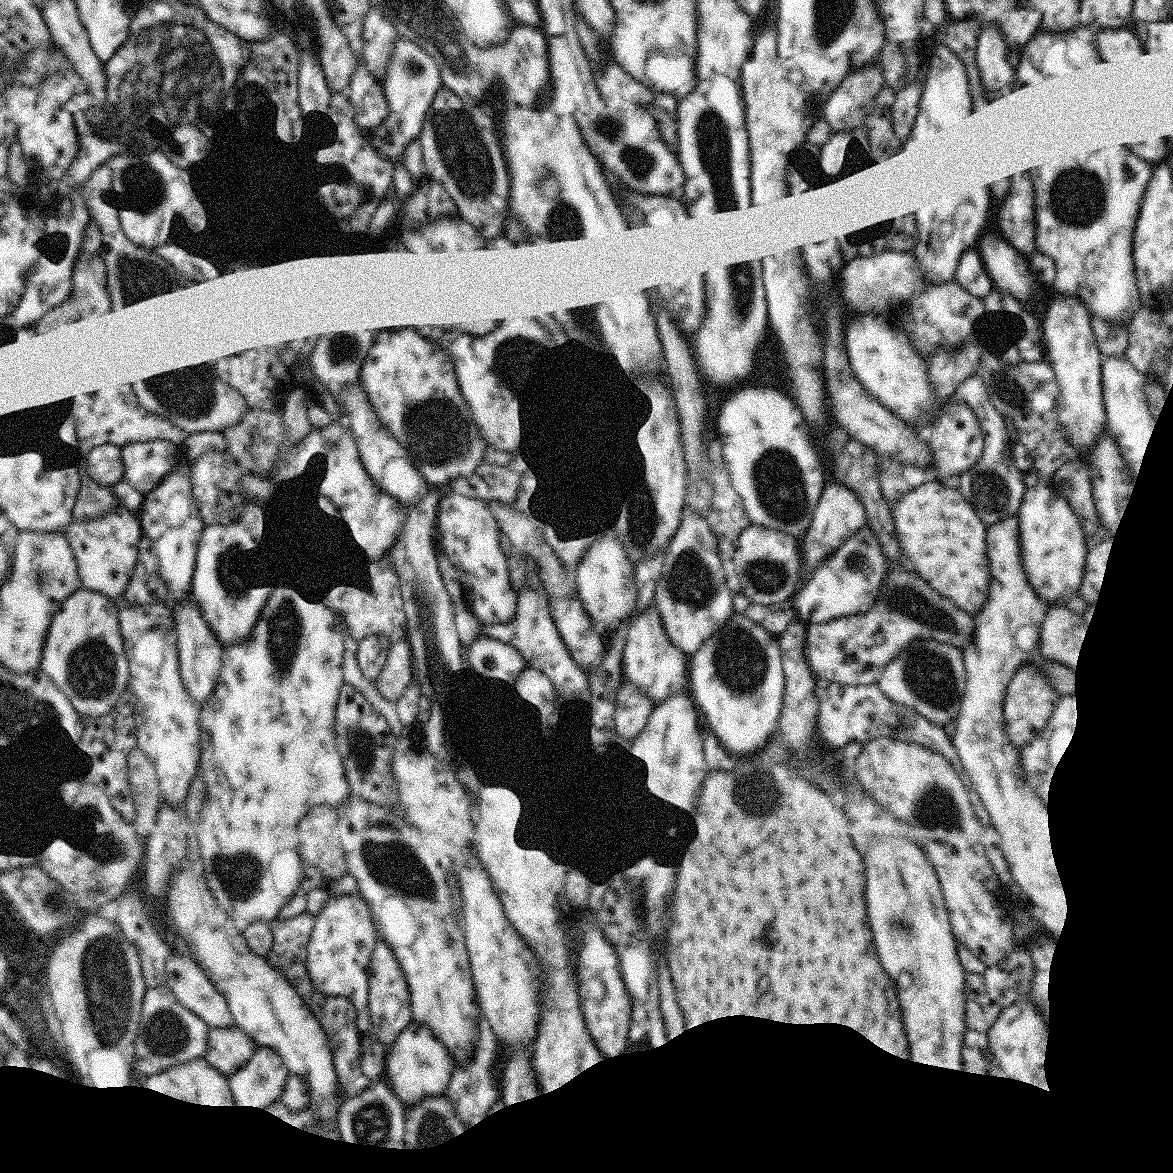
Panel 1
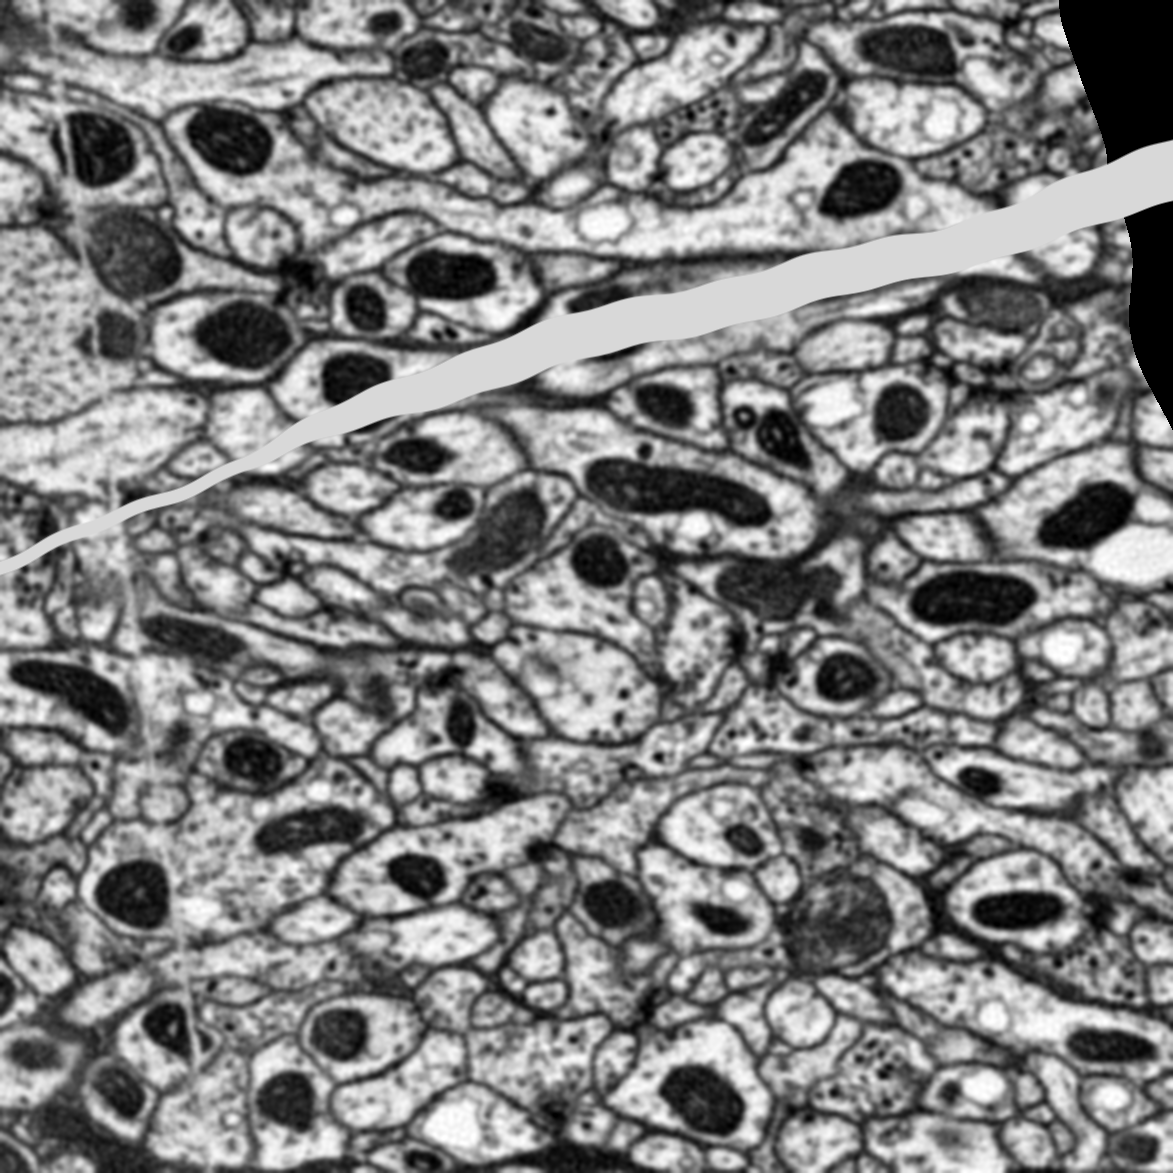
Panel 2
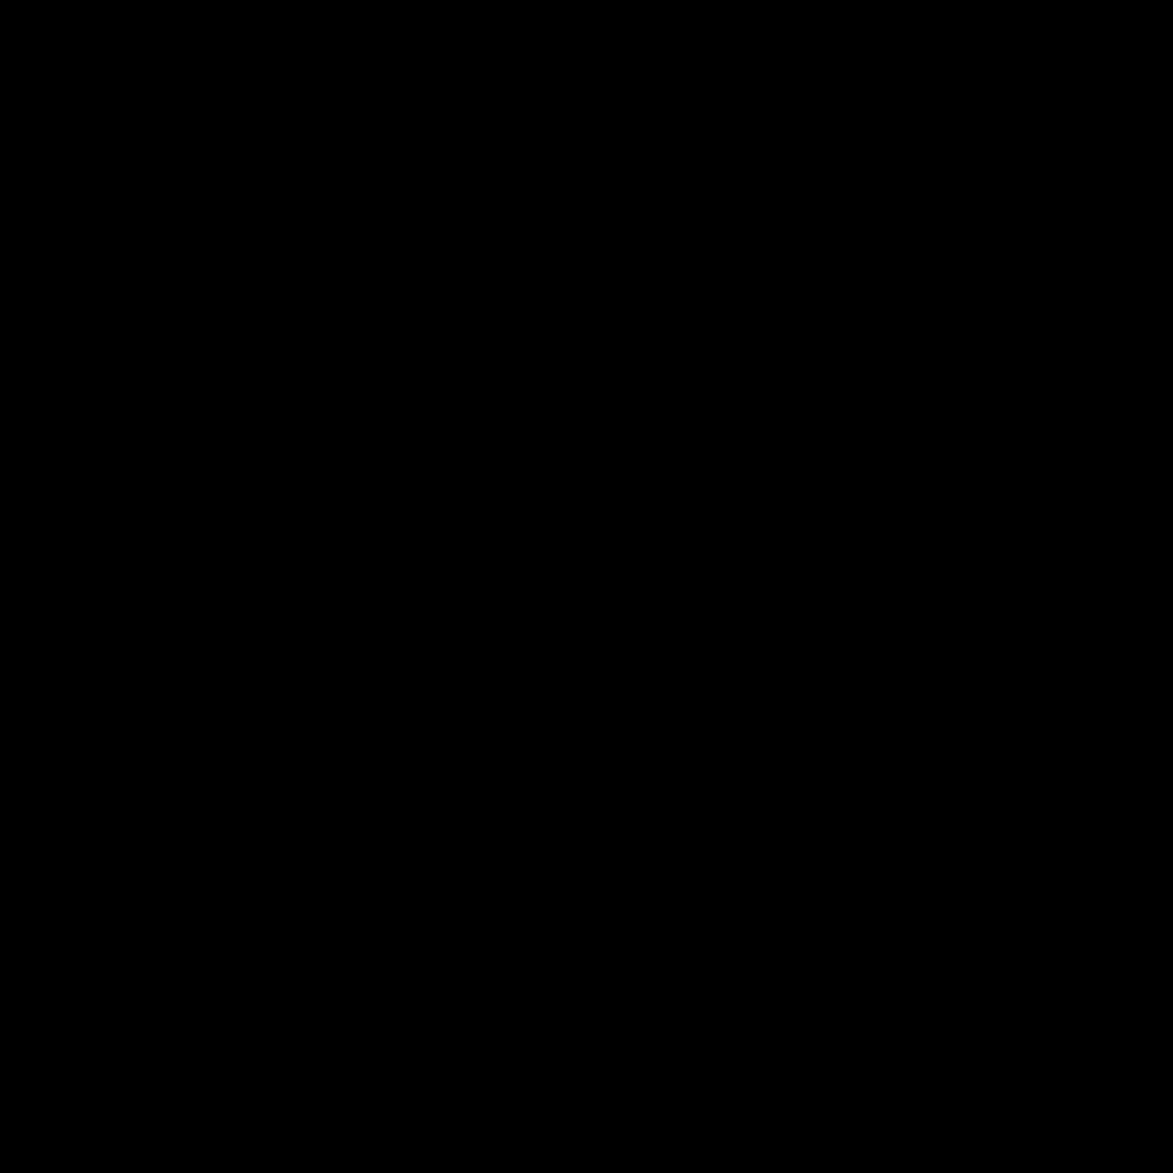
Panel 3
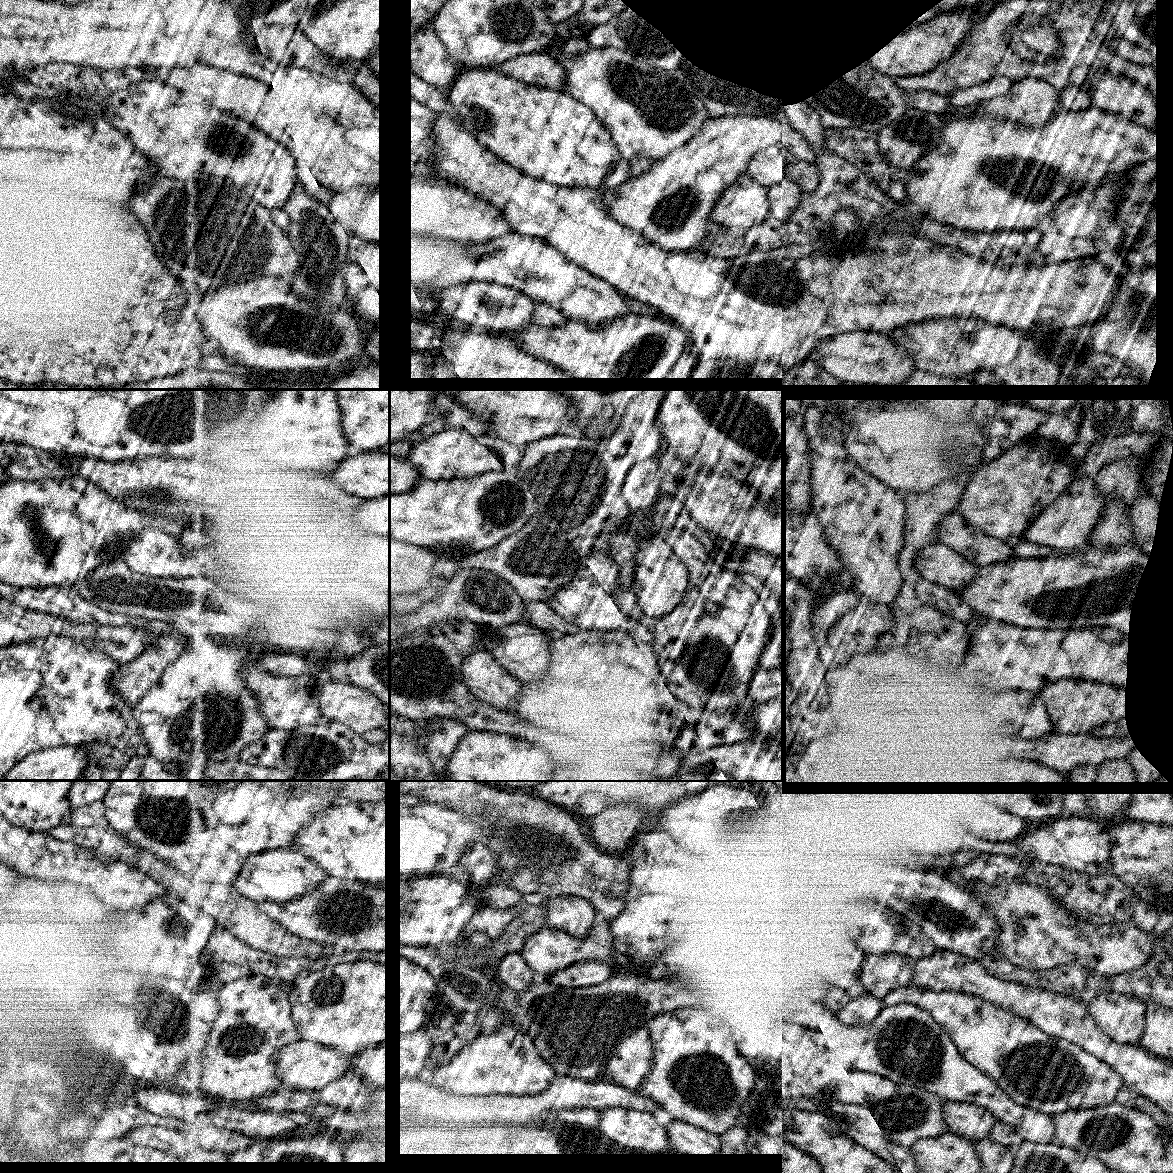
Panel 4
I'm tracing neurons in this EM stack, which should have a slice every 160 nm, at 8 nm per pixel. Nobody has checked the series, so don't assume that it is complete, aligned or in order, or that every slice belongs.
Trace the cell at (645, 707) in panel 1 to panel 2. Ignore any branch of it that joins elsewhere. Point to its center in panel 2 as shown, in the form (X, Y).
(201, 459)

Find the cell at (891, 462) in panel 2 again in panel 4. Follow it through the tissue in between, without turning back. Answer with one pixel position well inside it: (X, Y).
(983, 550)

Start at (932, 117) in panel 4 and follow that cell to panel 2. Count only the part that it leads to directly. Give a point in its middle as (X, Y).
(764, 132)

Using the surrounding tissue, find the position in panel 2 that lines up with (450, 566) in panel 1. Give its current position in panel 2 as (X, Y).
(402, 646)

